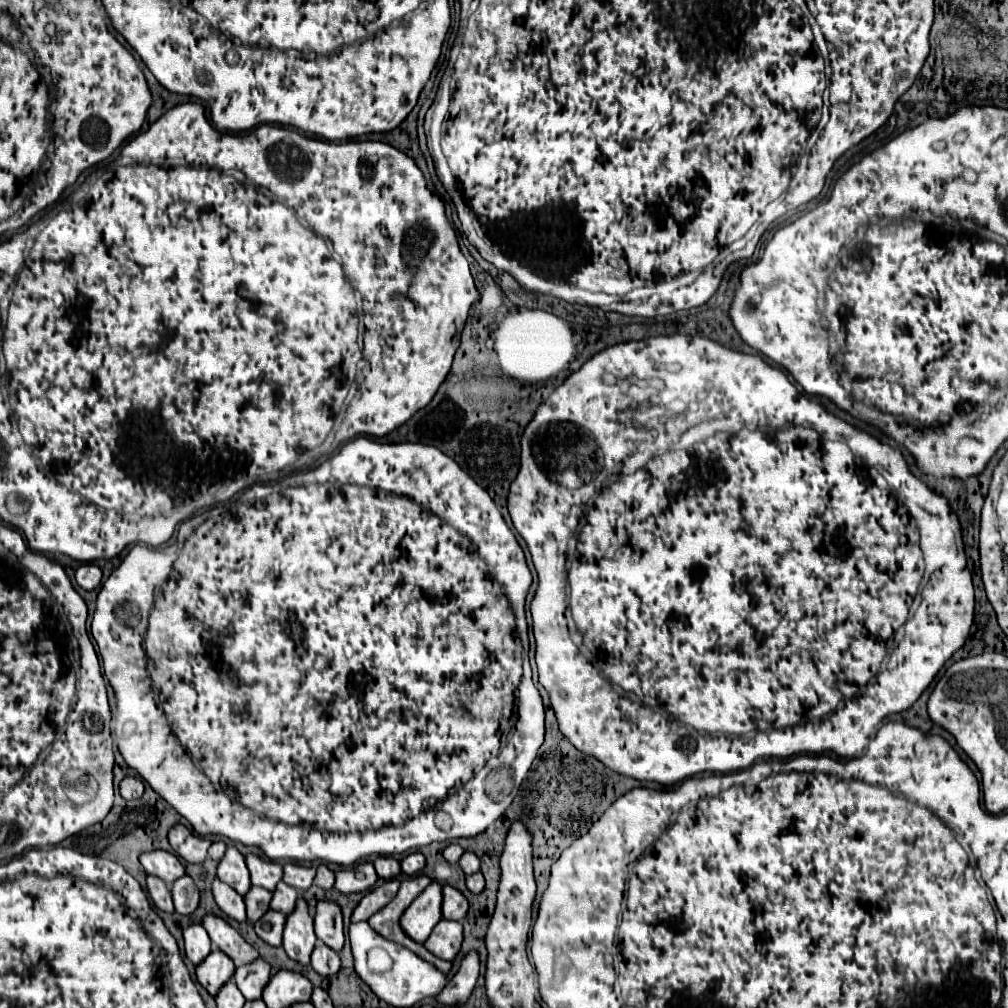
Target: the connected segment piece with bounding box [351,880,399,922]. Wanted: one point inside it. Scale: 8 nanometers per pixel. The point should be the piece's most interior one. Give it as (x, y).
(378, 897)

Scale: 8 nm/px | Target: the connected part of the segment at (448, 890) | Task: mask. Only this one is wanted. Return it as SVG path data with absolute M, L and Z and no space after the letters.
M443 886L443 918L463 920L467 914L467 898L453 886Z

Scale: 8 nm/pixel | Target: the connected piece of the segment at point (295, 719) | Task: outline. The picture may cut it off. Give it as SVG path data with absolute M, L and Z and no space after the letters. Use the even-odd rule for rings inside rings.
M360 436L355 438L353 442L347 442L333 460L327 460L325 464L321 464L319 468L315 468L311 472L295 474L295 480L311 480L311 484L291 486L287 482L287 478L289 476L285 476L285 478L281 478L281 480L277 480L273 484L255 484L249 490L233 496L225 504L219 504L219 506L215 506L211 510L205 510L201 514L195 514L195 516L187 518L179 528L175 550L171 546L151 550L151 546L135 544L129 550L129 554L123 558L119 568L115 568L113 574L107 578L107 582L101 586L101 590L97 594L97 608L95 608L93 622L91 622L91 634L93 634L95 642L97 642L97 648L99 648L99 654L101 654L101 660L103 660L105 678L111 684L111 688L115 690L115 698L117 698L115 742L119 746L119 752L123 754L125 762L133 770L137 770L143 776L143 780L147 780L151 784L151 788L161 798L165 798L183 818L189 820L189 824L195 828L195 832L199 832L201 836L219 834L219 836L225 836L225 838L229 838L233 842L241 842L245 846L259 846L271 860L301 860L301 862L303 860L323 860L323 862L349 866L349 864L357 862L359 858L367 858L367 856L373 856L373 854L375 856L403 854L403 852L407 852L411 848L427 846L431 842L443 842L443 840L453 840L453 838L473 838L479 832L485 832L513 802L523 778L527 776L527 772L529 772L529 768L531 768L531 764L533 764L533 760L535 760L535 756L539 752L539 746L543 744L543 734L545 734L543 701L532 680L532 669L529 662L529 631L525 614L527 590L531 588L533 576L531 576L531 572L529 572L529 568L525 564L525 556L523 556L523 550L521 550L515 534L505 524L505 520L503 520L497 504L491 500L491 496L465 470L461 470L461 466L453 458L445 456L439 448L425 446L421 442L386 443L367 436ZM147 628L157 628L157 636L159 636L159 638L155 638L155 644L153 644L153 650L155 650L155 660L153 662L147 658ZM507 702L513 702L513 710L509 712L511 714L509 720L503 722L501 714L503 714L503 706Z

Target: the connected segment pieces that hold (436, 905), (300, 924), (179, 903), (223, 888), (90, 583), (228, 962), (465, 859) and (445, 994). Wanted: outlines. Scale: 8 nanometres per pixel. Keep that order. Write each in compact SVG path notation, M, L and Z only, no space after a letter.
M431 882L401 916L401 928L415 940L425 942L441 920L441 884Z
M299 896L295 910L287 914L287 924L283 930L283 948L287 956L299 964L309 964L309 956L315 948L317 936L313 930L313 916L309 912L309 904L303 896Z
M187 874L173 882L171 894L173 894L175 910L179 914L191 914L199 904L199 888L195 886L193 878L187 876Z
M219 878L213 880L213 896L215 896L217 906L219 906L229 918L233 918L233 920L237 920L237 922L245 922L245 920L247 920L243 898L241 898L233 888L227 888L227 884L221 882Z
M83 564L75 572L75 580L83 590L95 590L101 584L101 568L95 564Z
M213 950L201 964L197 964L197 980L199 984L215 996L219 986L223 986L235 972L233 960L219 950Z
M463 852L463 856L459 858L459 866L463 868L465 874L479 872L479 858L473 852Z
M471 950L463 956L457 974L447 982L443 992L437 996L439 1002L443 1002L447 1006L465 1002L469 998L469 994L473 992L477 978L479 978L479 952Z

